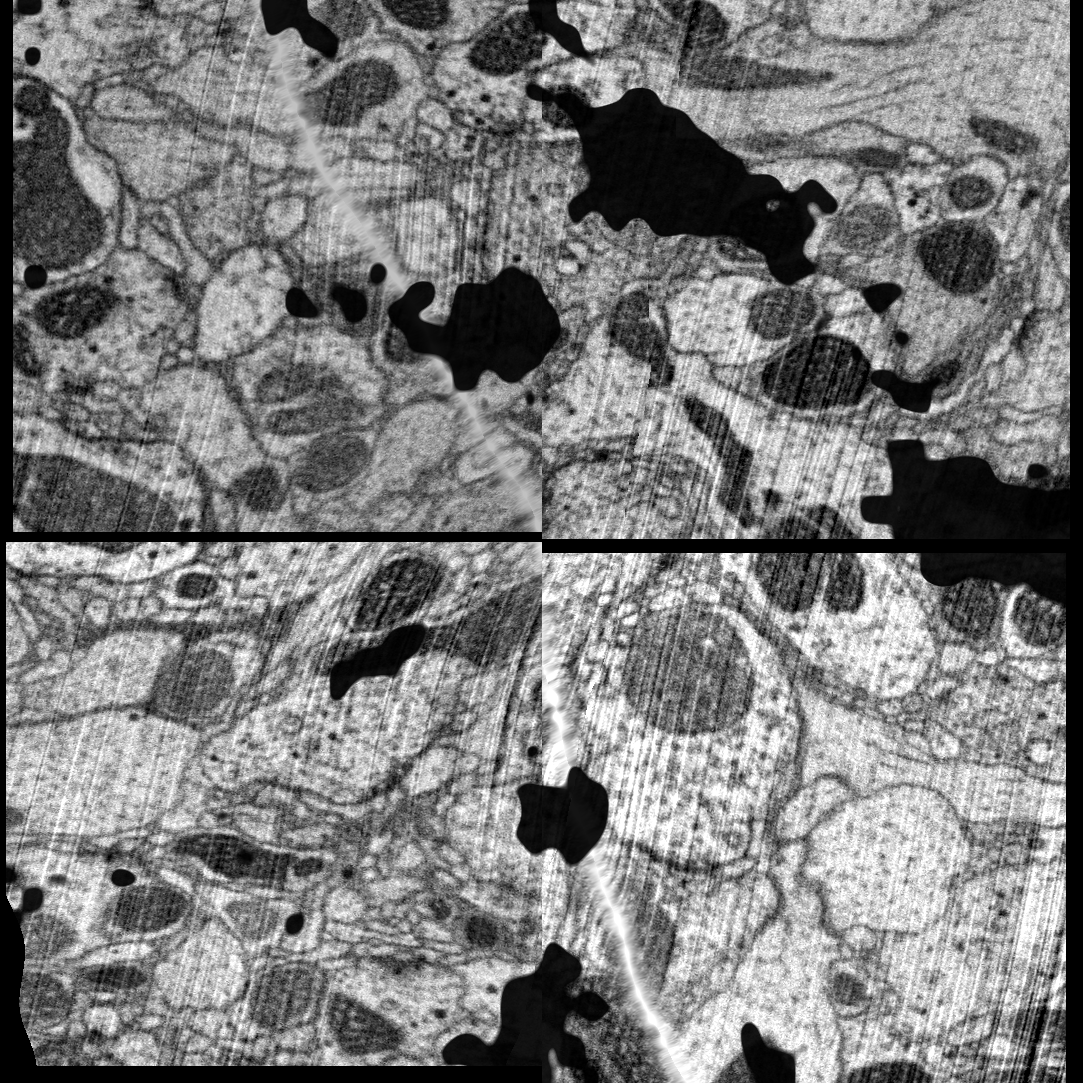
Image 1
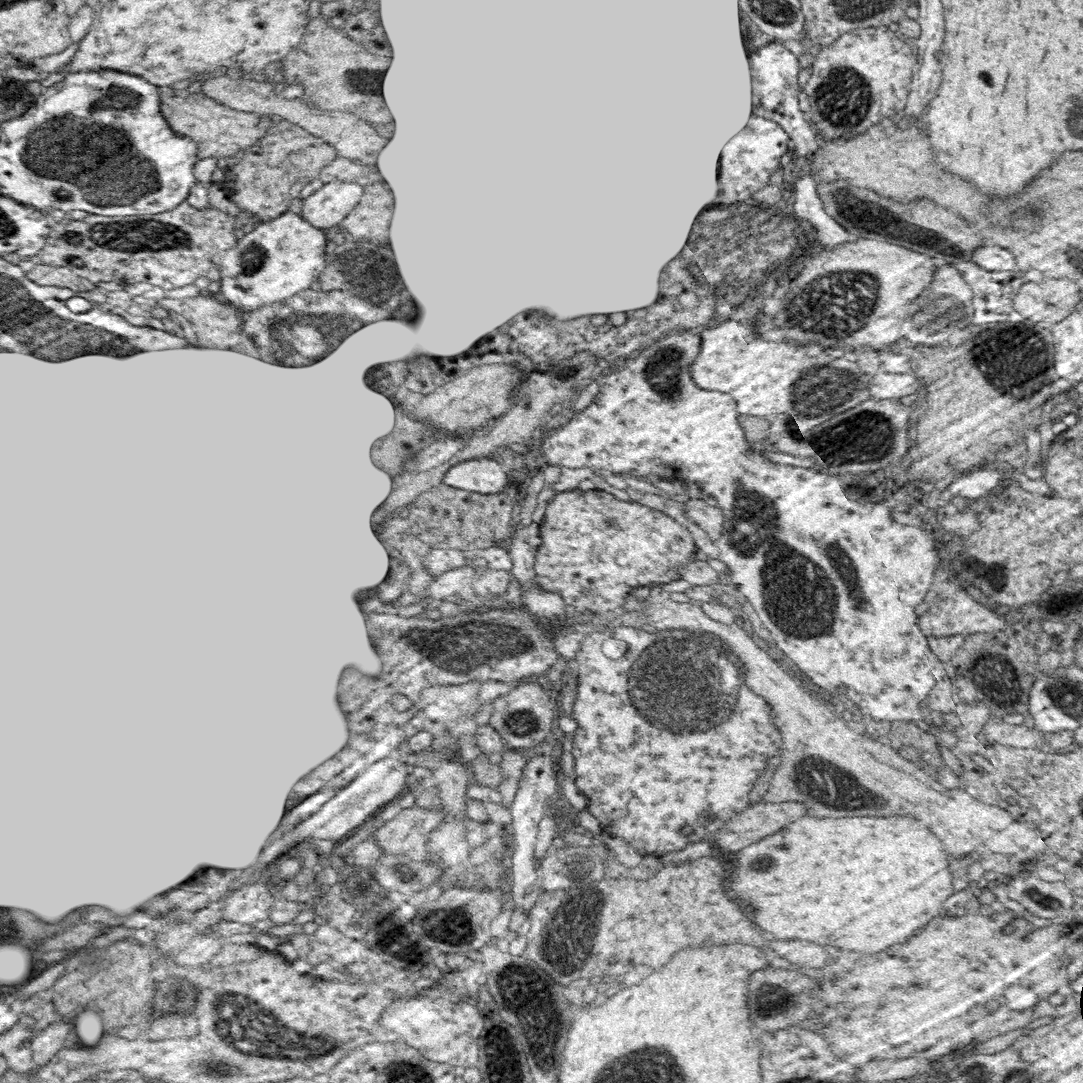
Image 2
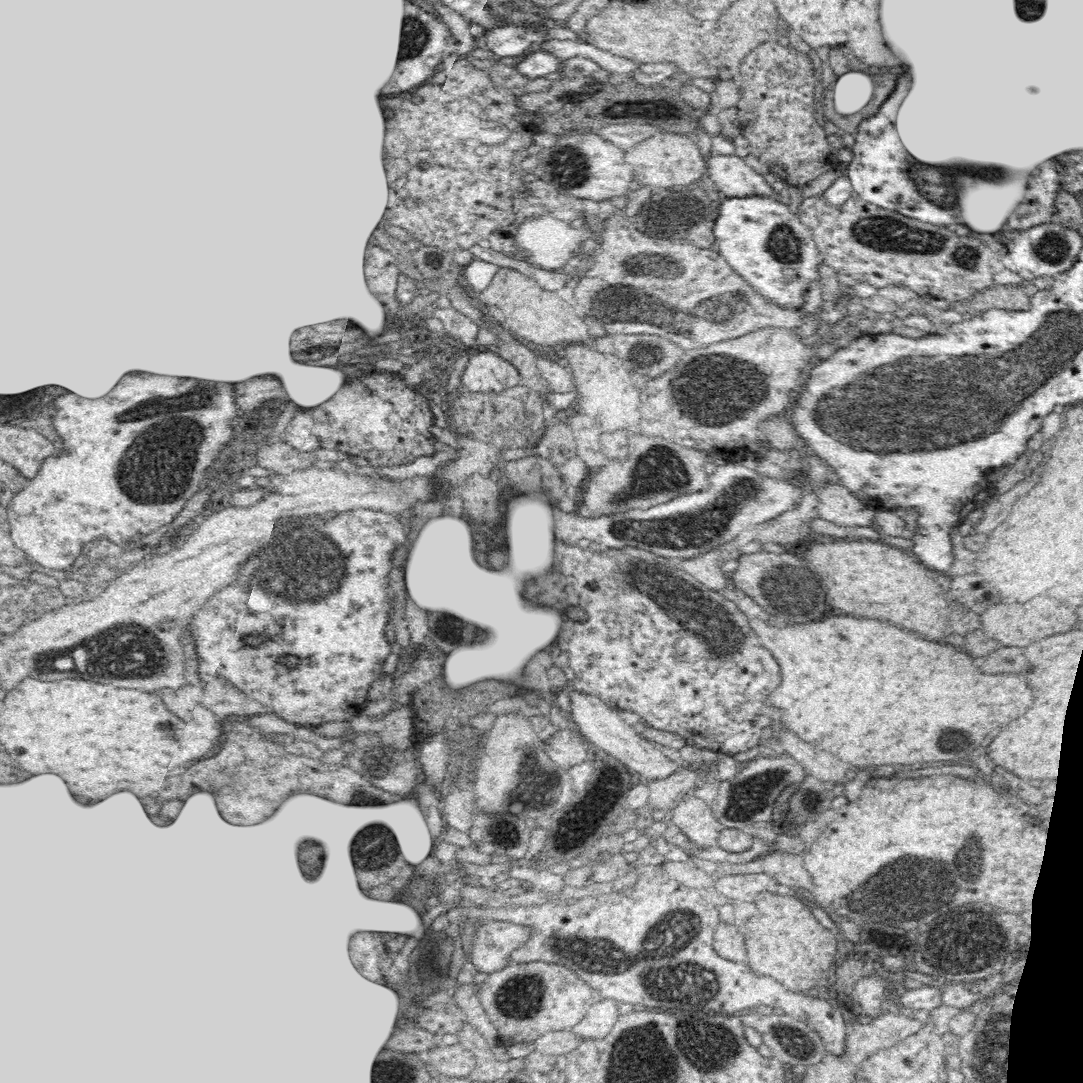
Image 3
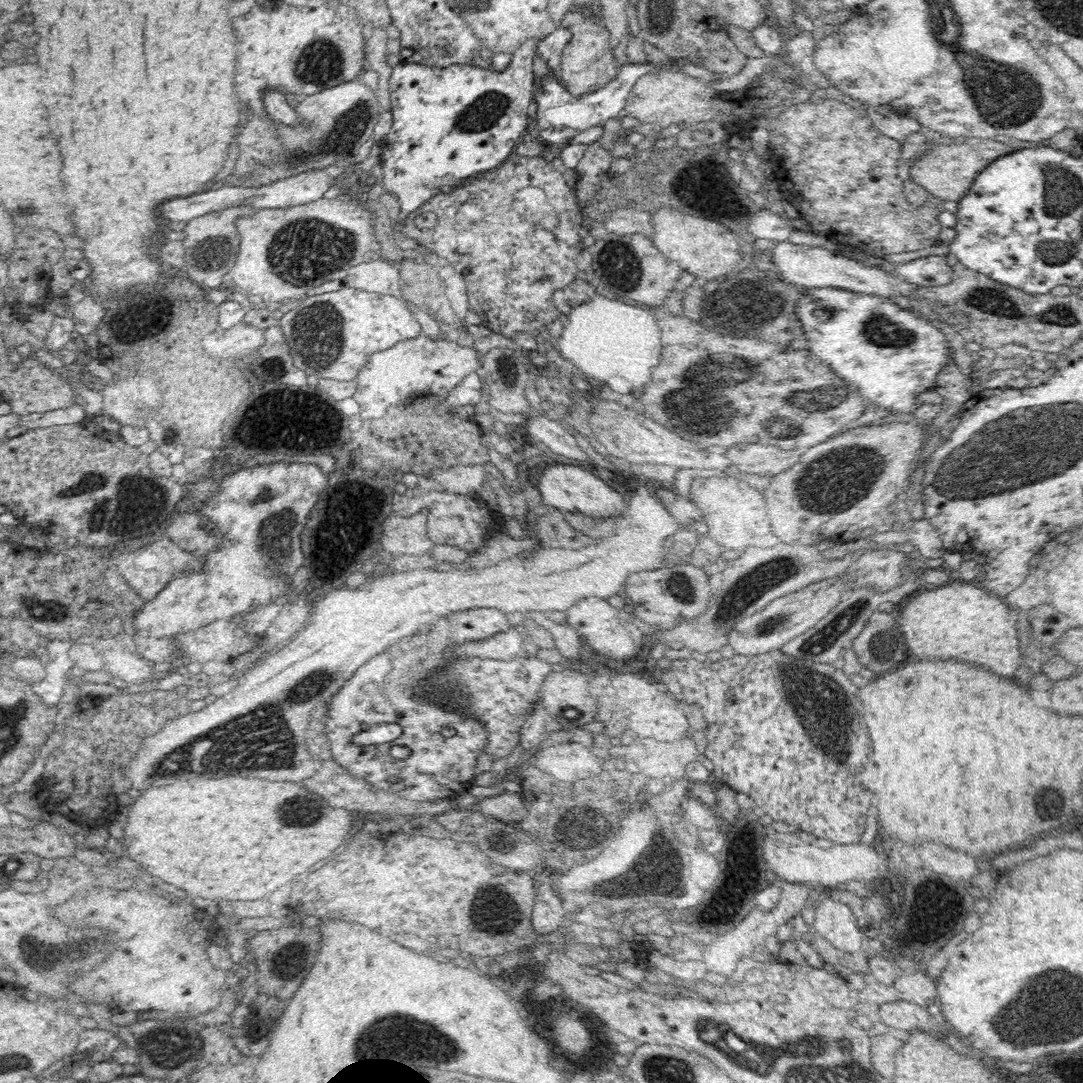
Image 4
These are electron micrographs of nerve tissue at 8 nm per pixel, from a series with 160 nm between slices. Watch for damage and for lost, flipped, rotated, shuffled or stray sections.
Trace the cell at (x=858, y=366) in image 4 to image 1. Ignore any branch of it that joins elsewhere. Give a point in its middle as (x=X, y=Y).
(x=246, y=298)

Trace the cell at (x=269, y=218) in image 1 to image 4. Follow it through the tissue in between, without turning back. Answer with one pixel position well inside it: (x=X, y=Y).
(x=811, y=268)

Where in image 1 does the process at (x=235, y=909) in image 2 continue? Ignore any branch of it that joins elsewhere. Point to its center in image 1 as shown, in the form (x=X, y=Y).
(x=343, y=905)

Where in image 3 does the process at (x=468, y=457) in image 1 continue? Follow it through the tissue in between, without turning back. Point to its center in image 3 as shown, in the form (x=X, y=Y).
(x=486, y=371)

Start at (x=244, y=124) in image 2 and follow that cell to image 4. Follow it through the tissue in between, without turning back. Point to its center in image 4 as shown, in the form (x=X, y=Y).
(x=948, y=174)

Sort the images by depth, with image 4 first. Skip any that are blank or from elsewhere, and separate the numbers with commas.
4, 3, 2, 1

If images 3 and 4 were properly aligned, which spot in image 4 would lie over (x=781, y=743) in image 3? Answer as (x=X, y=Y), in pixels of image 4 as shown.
(x=891, y=826)

